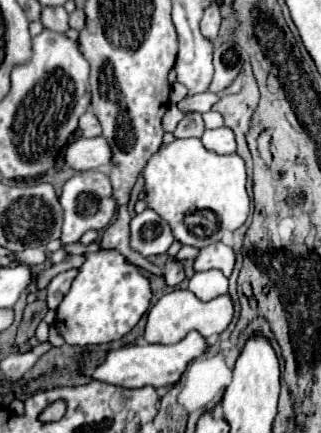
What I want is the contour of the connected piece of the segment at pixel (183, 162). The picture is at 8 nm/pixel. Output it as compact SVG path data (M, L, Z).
M175 139L163 145L145 165L145 203L159 213L171 227L181 245L205 247L217 243L223 233L239 229L249 215L249 197L245 189L245 161L237 155L215 155L207 151L201 139Z

